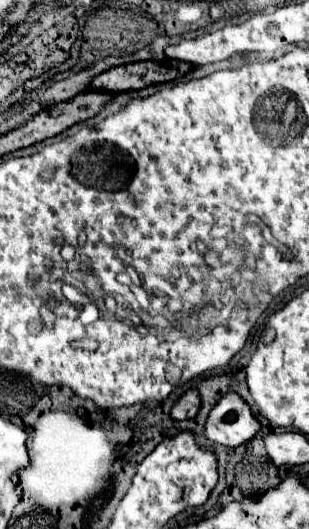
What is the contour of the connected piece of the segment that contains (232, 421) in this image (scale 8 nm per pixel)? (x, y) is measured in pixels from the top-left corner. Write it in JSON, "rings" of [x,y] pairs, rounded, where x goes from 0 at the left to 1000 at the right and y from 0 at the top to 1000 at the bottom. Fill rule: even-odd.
{"rings":[[[757,741],[712,752],[667,798],[667,828],[738,847],[764,847],[816,832],[835,813],[841,798],[822,790],[809,767]]]}

